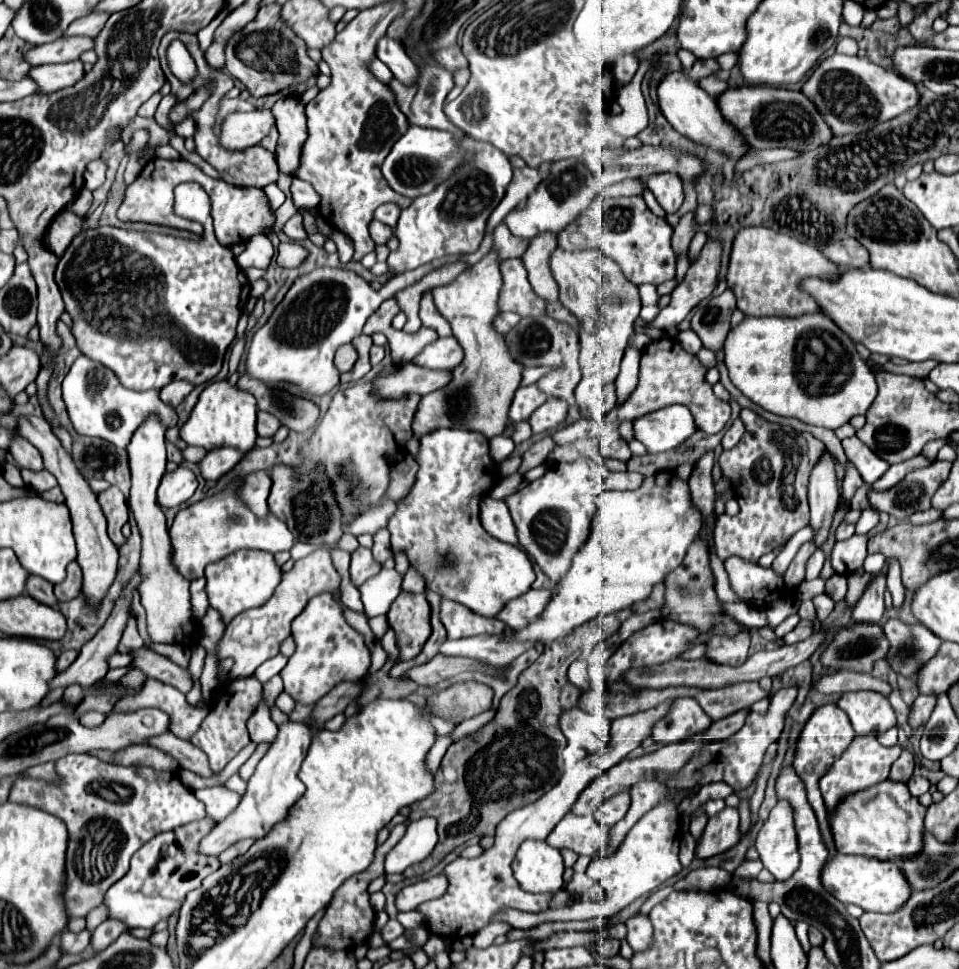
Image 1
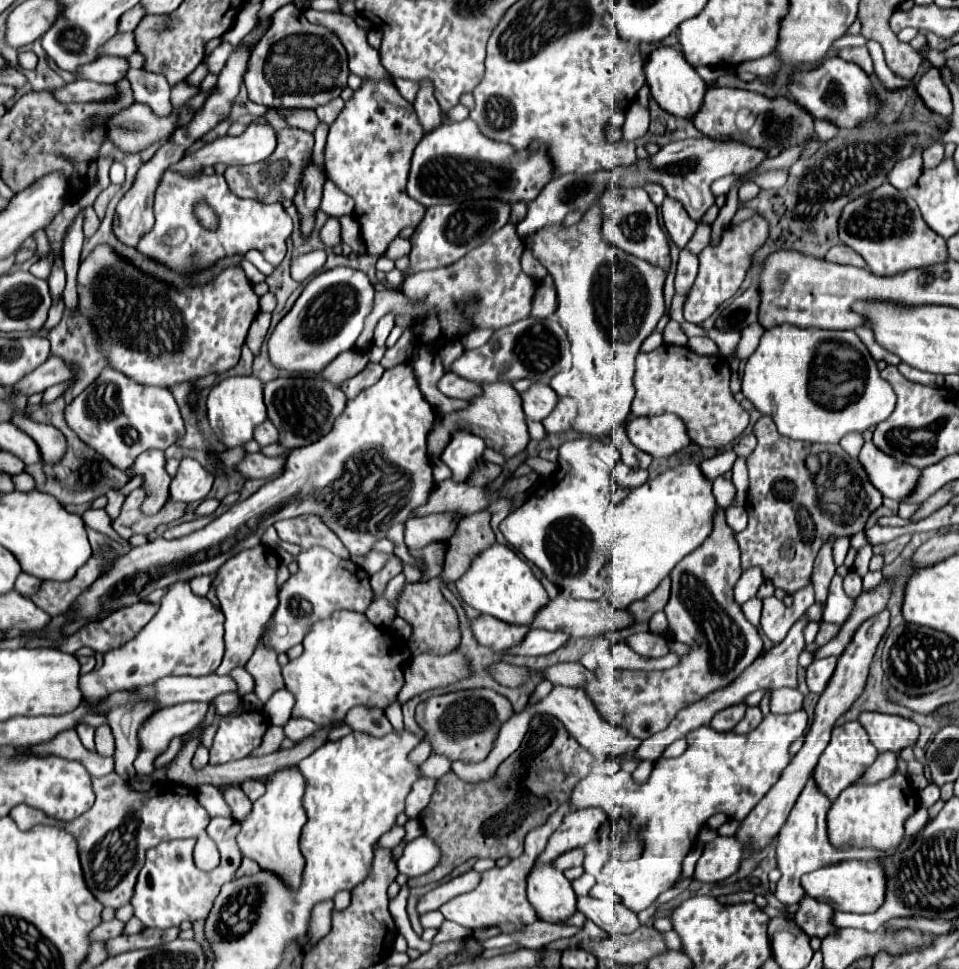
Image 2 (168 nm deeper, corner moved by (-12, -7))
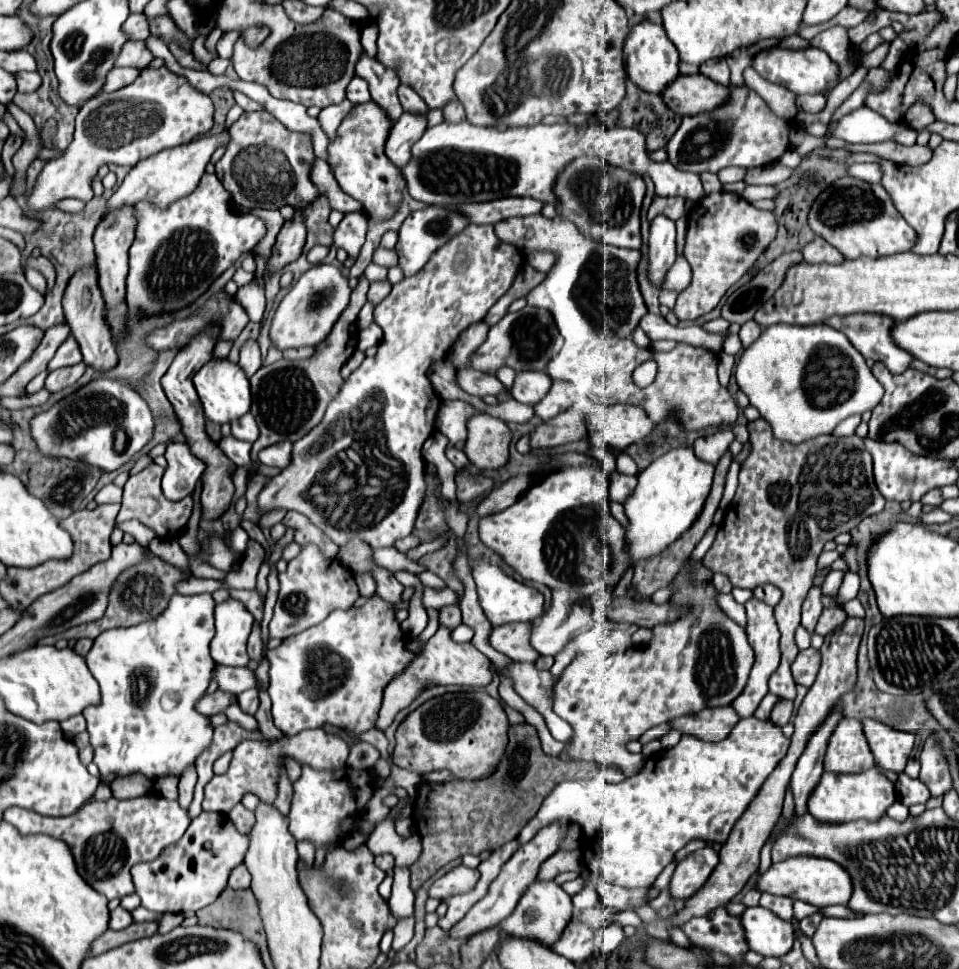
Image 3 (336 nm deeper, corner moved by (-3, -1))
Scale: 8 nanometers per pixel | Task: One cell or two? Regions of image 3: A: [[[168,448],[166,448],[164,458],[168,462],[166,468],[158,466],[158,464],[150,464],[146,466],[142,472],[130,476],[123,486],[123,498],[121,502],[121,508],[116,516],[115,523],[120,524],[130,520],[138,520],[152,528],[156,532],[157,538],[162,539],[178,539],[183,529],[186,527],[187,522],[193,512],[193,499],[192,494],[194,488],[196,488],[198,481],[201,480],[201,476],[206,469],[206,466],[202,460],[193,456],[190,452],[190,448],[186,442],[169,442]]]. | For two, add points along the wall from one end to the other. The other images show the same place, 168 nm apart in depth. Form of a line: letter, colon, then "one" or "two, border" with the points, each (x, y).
A: two, border (165, 468), (160, 480), (163, 495), (170, 500), (182, 499), (191, 495)

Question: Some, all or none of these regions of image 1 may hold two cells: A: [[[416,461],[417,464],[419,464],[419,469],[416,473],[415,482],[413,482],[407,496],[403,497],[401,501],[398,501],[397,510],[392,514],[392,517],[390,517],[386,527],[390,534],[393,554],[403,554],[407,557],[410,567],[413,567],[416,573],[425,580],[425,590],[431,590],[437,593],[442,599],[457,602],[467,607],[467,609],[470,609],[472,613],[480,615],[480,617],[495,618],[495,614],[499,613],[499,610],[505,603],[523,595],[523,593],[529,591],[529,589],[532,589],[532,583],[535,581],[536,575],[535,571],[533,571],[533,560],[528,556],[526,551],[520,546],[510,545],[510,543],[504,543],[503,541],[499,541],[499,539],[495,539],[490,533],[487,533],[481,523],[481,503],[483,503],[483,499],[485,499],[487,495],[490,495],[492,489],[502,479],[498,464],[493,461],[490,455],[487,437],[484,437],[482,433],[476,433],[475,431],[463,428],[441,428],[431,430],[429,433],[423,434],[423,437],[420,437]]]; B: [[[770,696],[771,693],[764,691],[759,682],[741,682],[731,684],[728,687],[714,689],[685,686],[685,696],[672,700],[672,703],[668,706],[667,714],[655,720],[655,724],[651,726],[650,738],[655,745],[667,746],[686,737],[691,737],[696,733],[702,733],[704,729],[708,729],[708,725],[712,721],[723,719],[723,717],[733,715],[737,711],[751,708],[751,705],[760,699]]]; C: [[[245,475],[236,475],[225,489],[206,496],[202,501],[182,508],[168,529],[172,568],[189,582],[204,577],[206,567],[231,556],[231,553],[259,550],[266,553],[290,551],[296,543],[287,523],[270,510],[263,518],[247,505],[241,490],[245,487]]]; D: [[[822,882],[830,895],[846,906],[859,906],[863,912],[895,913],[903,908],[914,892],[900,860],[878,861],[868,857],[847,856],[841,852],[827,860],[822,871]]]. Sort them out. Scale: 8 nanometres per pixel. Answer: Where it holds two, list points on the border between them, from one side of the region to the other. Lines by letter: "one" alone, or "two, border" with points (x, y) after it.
A: one
B: two, border (685, 696), (693, 697), (712, 720)
C: one
D: one

